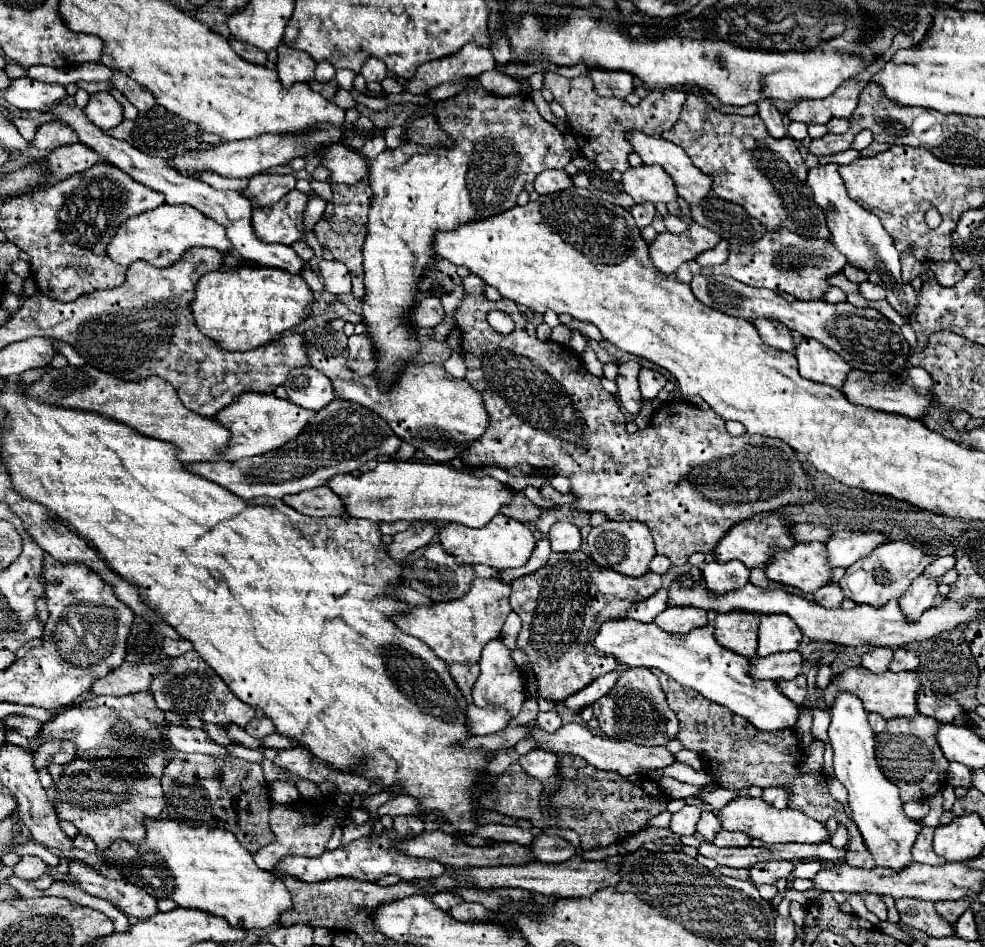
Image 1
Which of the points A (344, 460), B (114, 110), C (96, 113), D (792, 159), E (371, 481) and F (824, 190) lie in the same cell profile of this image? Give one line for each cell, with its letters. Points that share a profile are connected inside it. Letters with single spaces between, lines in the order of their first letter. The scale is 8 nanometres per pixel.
A
B C
D
E
F

